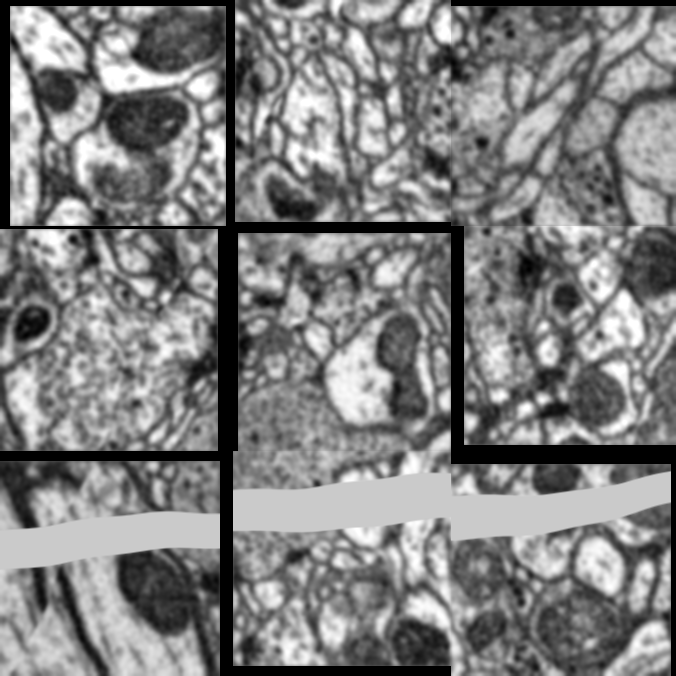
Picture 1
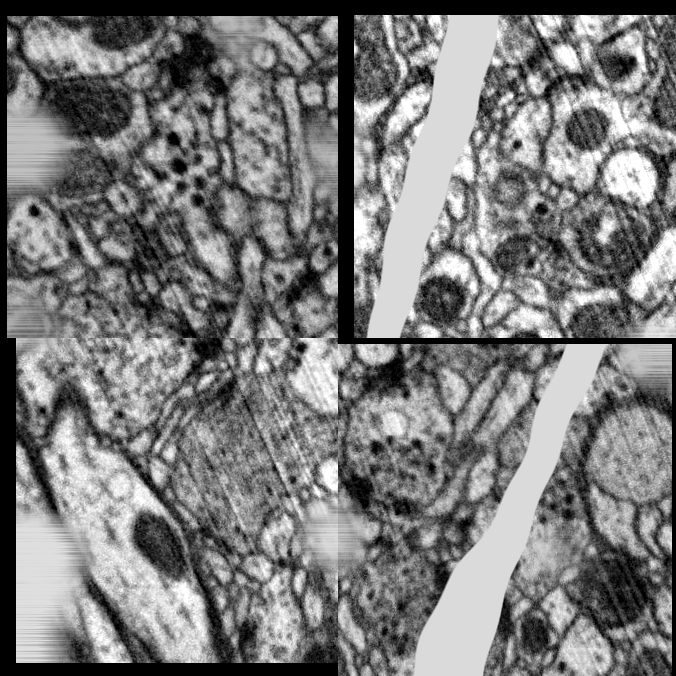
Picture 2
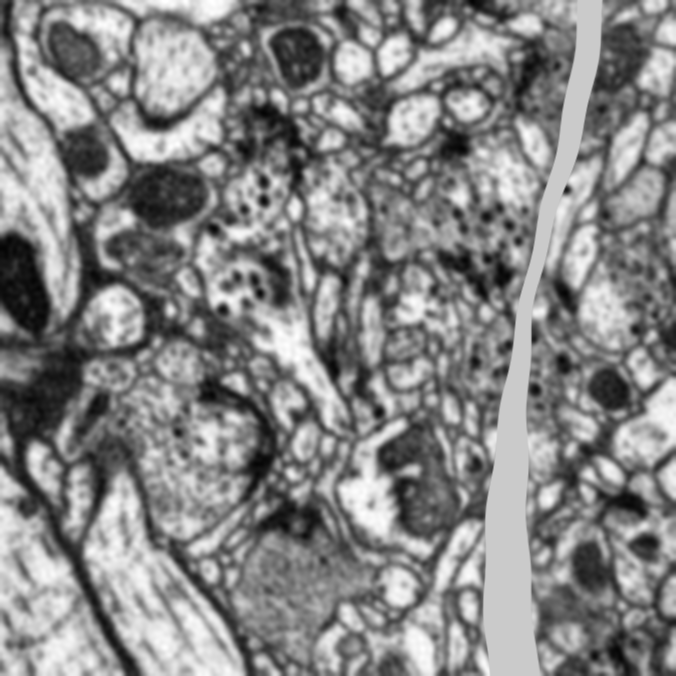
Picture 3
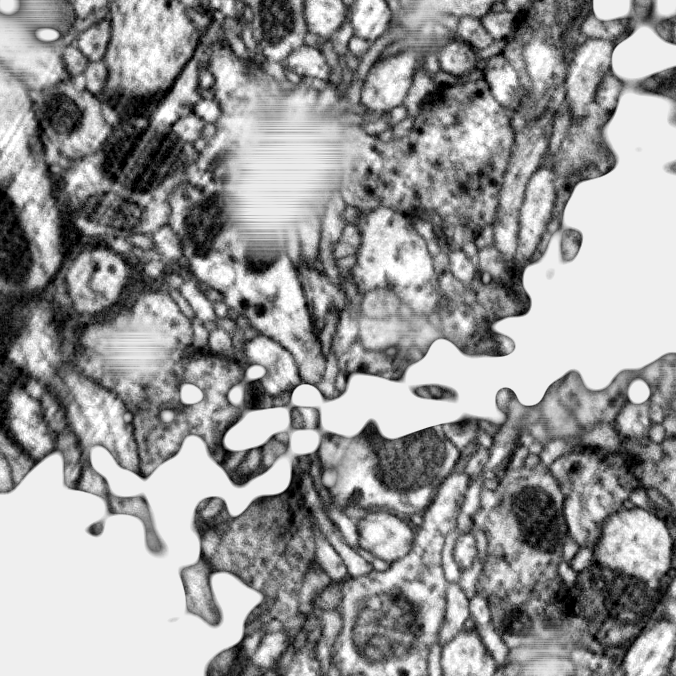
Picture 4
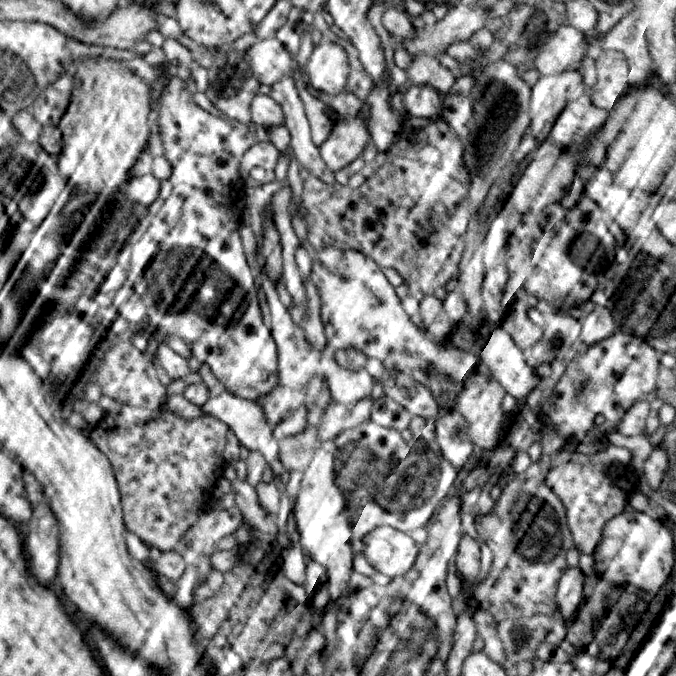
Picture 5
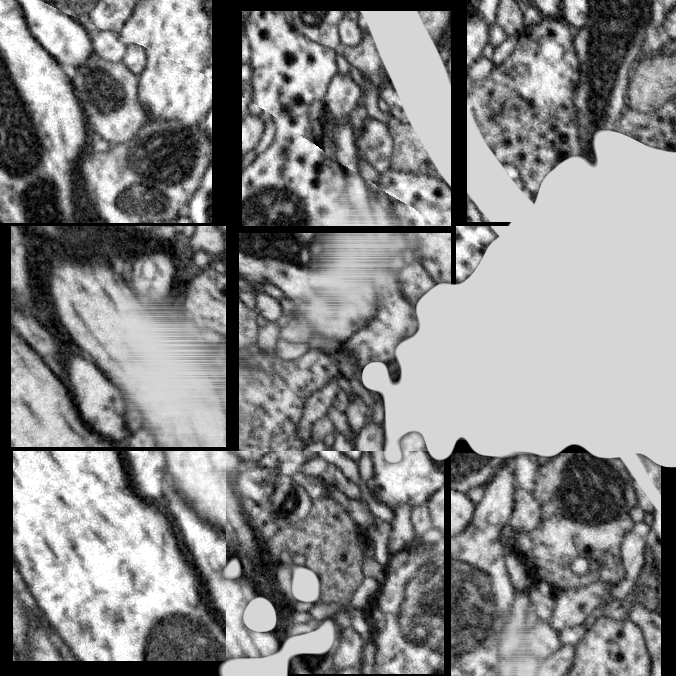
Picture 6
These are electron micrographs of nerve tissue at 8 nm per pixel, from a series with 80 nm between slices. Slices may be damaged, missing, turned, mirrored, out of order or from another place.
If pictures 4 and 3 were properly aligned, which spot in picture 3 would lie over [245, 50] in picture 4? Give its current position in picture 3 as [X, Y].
[258, 92]

